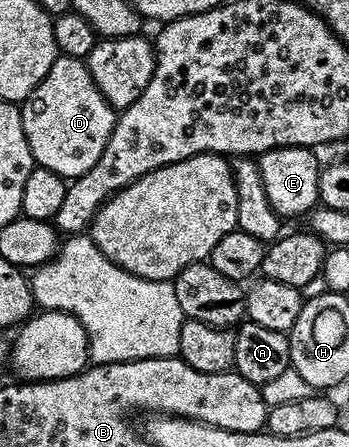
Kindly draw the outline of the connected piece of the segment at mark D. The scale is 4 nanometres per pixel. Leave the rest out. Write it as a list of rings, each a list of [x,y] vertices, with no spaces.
[[[61,55],[52,63],[52,67],[48,67],[48,75],[40,79],[32,95],[28,95],[26,100],[21,102],[20,108],[24,135],[28,139],[28,147],[34,156],[35,166],[59,173],[61,177],[67,179],[84,175],[92,167],[96,167],[96,159],[100,159],[116,120],[116,110],[107,103],[104,95],[100,95],[85,60]]]

